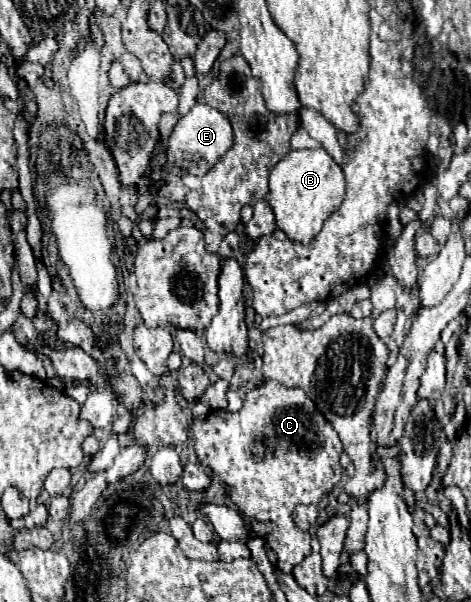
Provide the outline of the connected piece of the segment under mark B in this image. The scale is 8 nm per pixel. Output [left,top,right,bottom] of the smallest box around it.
[268,148,344,242]

